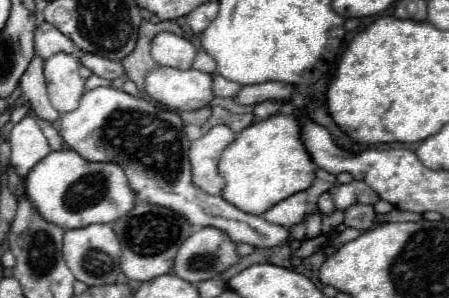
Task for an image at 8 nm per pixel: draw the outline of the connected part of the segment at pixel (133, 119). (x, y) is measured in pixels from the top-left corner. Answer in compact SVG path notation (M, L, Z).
M98 87L86 91L80 99L80 105L60 119L62 139L86 161L118 163L120 167L124 167L138 203L170 207L194 227L218 227L220 231L226 231L226 235L230 235L234 243L248 243L252 247L288 245L290 229L268 223L258 215L248 215L222 197L208 195L202 189L194 187L188 163L190 141L186 139L182 127L184 125L178 113L162 109L146 99L132 97L114 87Z

